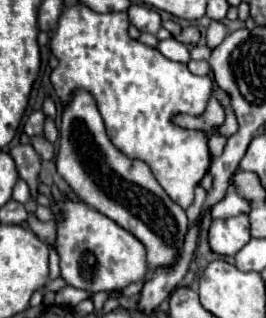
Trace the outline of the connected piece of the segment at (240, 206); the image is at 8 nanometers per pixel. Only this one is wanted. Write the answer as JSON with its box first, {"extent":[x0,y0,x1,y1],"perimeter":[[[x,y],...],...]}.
{"extent":[212,184,248,220],"perimeter":[[[230,184],[224,200],[220,200],[220,202],[212,208],[212,220],[238,216],[238,214],[242,214],[242,212],[248,212],[248,202],[246,202],[246,198],[242,198],[242,196],[236,192],[234,184]]]}

